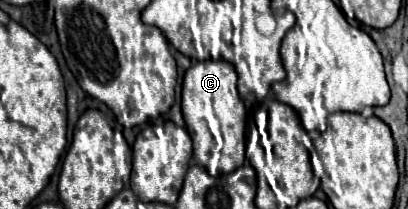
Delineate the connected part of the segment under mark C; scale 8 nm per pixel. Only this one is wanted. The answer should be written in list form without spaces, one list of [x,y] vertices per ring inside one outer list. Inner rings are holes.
[[[198,61],[184,73],[181,108],[192,139],[193,159],[213,177],[238,169],[246,159],[246,105],[238,95],[236,79],[234,65],[228,61]]]

